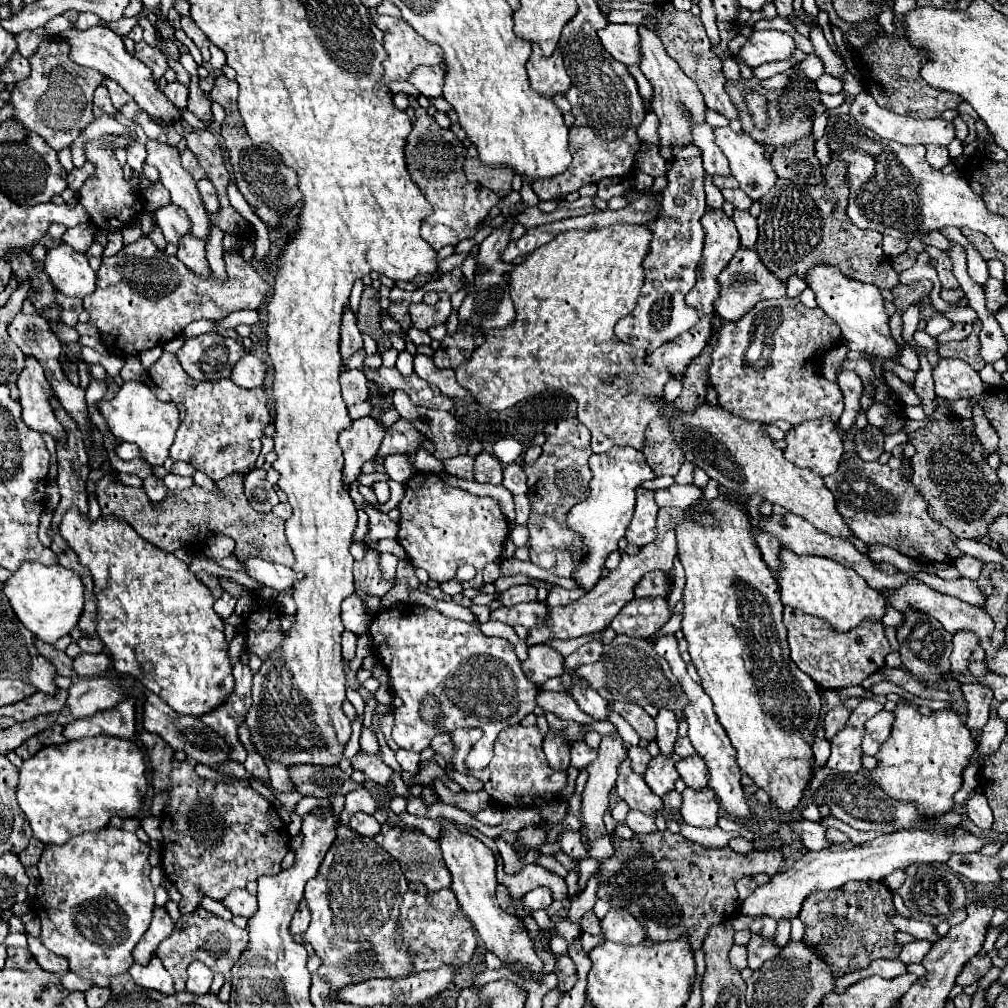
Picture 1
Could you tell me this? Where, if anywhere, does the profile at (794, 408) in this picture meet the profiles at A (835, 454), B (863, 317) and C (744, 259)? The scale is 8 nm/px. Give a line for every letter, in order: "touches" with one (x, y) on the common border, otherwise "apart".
A: touches (816, 418)
B: touches (834, 322)
C: touches (749, 310)

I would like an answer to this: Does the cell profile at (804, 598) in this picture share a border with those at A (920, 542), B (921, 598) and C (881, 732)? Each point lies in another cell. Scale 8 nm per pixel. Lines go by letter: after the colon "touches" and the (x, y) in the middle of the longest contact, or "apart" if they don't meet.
A: apart
B: touches (882, 595)
C: apart

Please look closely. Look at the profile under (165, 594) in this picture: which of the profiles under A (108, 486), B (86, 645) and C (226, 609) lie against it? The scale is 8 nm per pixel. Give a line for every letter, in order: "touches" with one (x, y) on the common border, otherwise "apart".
A: touches (138, 533)
B: touches (101, 641)
C: touches (215, 612)

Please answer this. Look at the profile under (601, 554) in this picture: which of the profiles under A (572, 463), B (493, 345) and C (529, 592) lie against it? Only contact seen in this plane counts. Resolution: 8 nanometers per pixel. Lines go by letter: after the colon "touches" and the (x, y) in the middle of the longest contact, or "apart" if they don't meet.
A: touches (570, 509)
B: touches (619, 446)
C: apart

